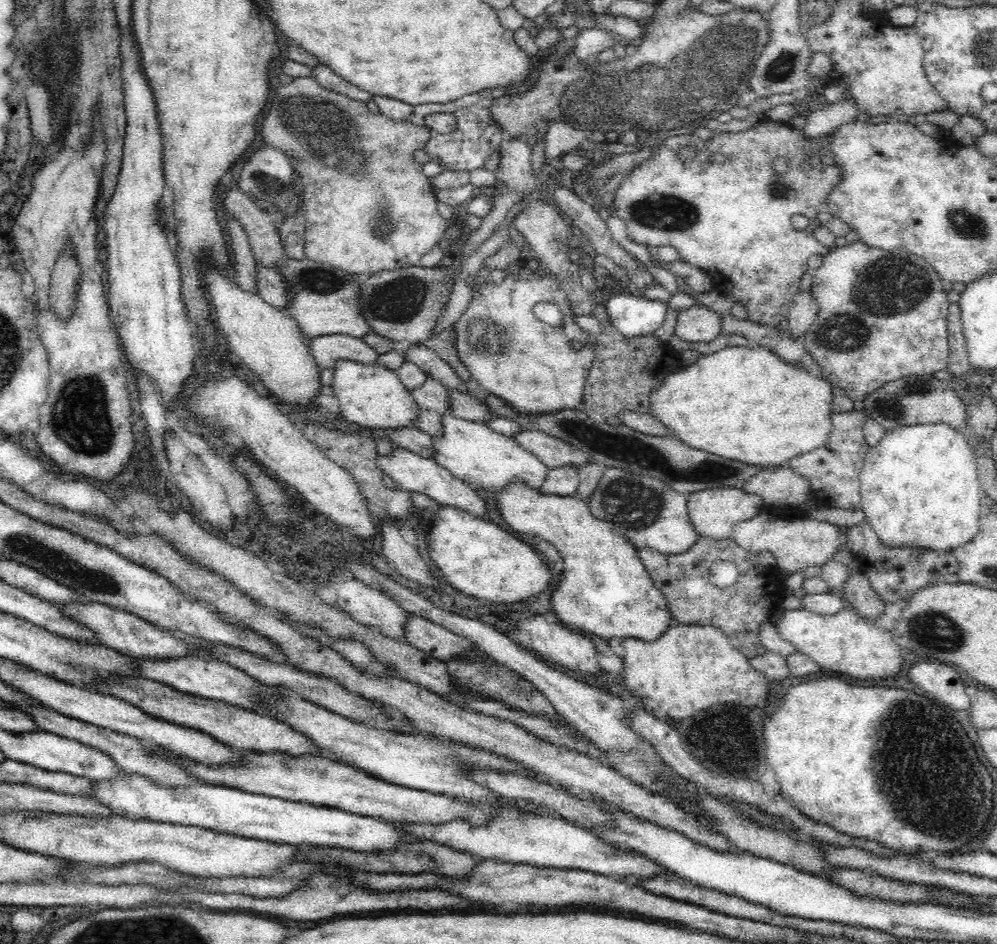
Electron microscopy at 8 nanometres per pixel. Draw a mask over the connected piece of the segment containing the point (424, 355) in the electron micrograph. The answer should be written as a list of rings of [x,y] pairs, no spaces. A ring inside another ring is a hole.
[[[423,343],[409,345],[402,351],[402,355],[404,362],[416,364],[420,370],[439,380],[446,388],[460,392],[466,391],[466,383],[462,379],[458,379],[456,371]]]

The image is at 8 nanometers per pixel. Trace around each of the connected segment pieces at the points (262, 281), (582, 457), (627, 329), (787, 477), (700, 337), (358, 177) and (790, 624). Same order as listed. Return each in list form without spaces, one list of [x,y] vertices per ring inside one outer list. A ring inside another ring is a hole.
[[[256,265],[256,293],[268,304],[275,306],[282,311],[286,308],[288,300],[290,300],[290,289],[286,285],[286,281],[282,279],[282,275],[276,269]]]
[[[532,429],[521,430],[514,433],[510,439],[514,439],[522,449],[532,453],[548,469],[565,466],[565,464],[576,464],[576,467],[580,468],[585,463],[594,463],[586,456],[586,453],[544,432]]]
[[[610,292],[602,302],[608,321],[614,325],[618,333],[640,338],[653,334],[662,326],[664,316],[668,312],[668,303],[665,301],[648,300],[644,297]]]
[[[783,465],[776,472],[762,470],[752,476],[741,489],[745,494],[754,494],[767,506],[791,506],[799,509],[802,503],[812,499],[810,481]]]
[[[697,304],[677,314],[674,334],[684,342],[710,342],[720,334],[721,319],[712,309]]]
[[[302,76],[294,77],[290,83],[280,84],[274,92],[274,96],[266,98],[268,112],[264,112],[264,122],[261,126],[263,140],[274,148],[281,150],[290,161],[293,170],[299,172],[303,186],[303,204],[305,211],[304,226],[304,253],[305,259],[314,262],[334,266],[342,269],[351,275],[364,276],[371,272],[380,270],[398,270],[402,266],[418,265],[420,258],[430,252],[439,238],[442,238],[444,230],[447,229],[447,222],[440,217],[436,209],[435,191],[428,183],[426,175],[420,171],[420,164],[412,159],[412,152],[418,148],[424,148],[424,144],[430,138],[431,130],[426,127],[412,126],[404,121],[394,121],[384,116],[384,114],[372,114],[368,111],[366,103],[360,100],[348,98],[348,96],[326,88],[322,88],[314,77]]]
[[[846,607],[836,614],[824,616],[800,610],[785,610],[776,620],[774,628],[780,638],[792,643],[797,651],[810,657],[822,670],[834,674],[848,674],[858,680],[866,678],[888,678],[902,670],[902,650],[896,644],[893,634],[874,627],[870,620]]]

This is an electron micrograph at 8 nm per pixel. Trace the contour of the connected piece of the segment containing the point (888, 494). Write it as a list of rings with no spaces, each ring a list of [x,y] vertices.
[[[944,422],[904,425],[888,430],[876,446],[869,447],[860,472],[861,508],[886,546],[919,546],[954,550],[979,532],[981,498],[974,450],[958,429]]]

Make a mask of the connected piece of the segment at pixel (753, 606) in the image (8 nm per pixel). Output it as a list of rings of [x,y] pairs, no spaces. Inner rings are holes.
[[[699,538],[690,548],[678,554],[662,554],[650,548],[637,548],[636,553],[654,586],[666,598],[675,623],[715,626],[747,658],[767,651],[758,639],[758,628],[763,622],[770,621],[775,612],[774,605],[780,605],[789,592],[787,588],[784,588],[784,592],[778,592],[778,588],[774,590],[774,584],[778,586],[778,578],[774,576],[778,573],[777,568],[764,566],[757,555],[742,549],[732,538]],[[716,560],[730,561],[736,565],[738,578],[734,584],[726,588],[712,584],[710,571]]]

